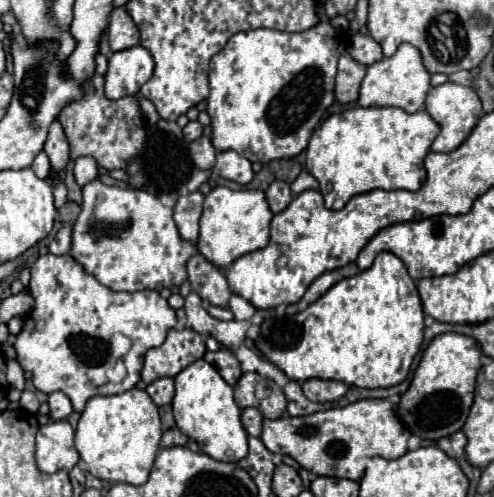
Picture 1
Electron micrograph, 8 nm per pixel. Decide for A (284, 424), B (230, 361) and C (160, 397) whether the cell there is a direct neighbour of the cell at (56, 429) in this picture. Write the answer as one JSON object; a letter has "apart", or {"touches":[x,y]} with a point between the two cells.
{"A":"apart","B":"apart","C":"apart"}

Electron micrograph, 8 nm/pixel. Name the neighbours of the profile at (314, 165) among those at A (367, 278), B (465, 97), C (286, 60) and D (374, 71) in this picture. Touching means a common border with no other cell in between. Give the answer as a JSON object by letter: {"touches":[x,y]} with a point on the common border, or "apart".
{"A":"apart","B":{"touches":[437,122]},"C":{"touches":[313,131]},"D":{"touches":[389,105]}}

